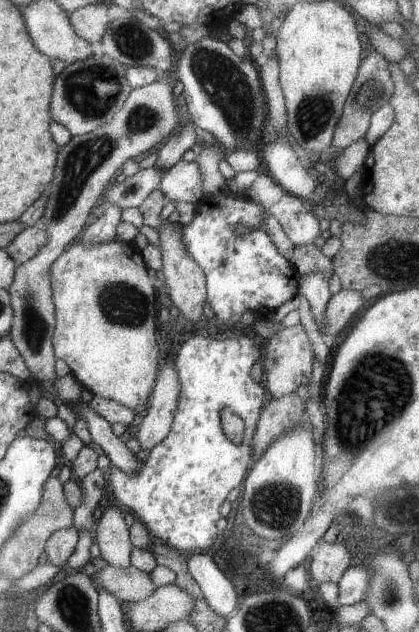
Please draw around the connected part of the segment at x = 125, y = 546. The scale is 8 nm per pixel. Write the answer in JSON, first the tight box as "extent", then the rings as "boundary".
{"extent":[91,506,132,568],"boundary":[[[110,506],[104,510],[100,519],[96,520],[91,532],[92,541],[100,553],[96,559],[98,564],[106,564],[112,568],[128,568],[132,544],[123,518],[121,509]]]}

